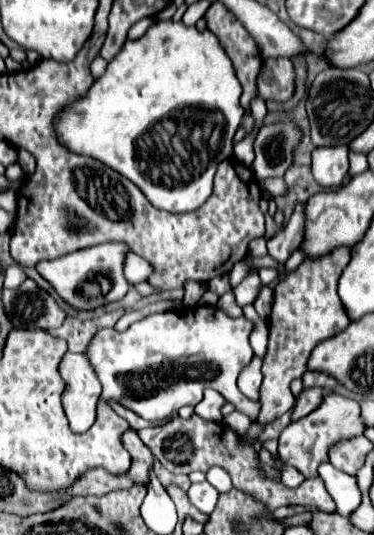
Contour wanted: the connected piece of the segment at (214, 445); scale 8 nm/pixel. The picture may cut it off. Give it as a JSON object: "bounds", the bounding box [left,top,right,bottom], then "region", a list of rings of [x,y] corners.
{"bounds":[139,414,335,512],"region":[[[193,414],[191,418],[173,418],[161,426],[151,426],[139,430],[139,438],[149,446],[153,456],[173,474],[191,474],[195,470],[207,472],[213,466],[221,466],[231,474],[233,486],[251,494],[253,498],[261,500],[269,510],[277,510],[281,506],[313,506],[323,512],[335,512],[335,502],[327,494],[321,478],[307,478],[299,488],[287,488],[281,482],[271,482],[271,478],[263,478],[259,474],[259,454],[253,446],[243,444],[241,436],[235,434],[225,424],[207,422]]]}

